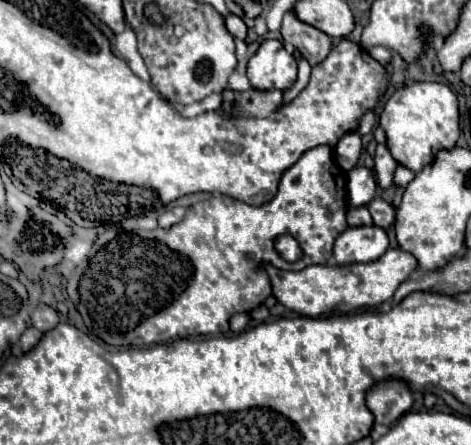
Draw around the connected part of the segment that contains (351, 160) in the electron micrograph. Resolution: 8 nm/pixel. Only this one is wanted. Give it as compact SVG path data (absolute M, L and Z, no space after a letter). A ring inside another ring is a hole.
M350 131L348 135L344 135L344 137L340 139L340 143L338 143L336 149L334 149L336 163L338 163L342 169L350 171L350 169L356 165L358 157L360 157L360 151L362 151L360 133L358 133L358 131Z

